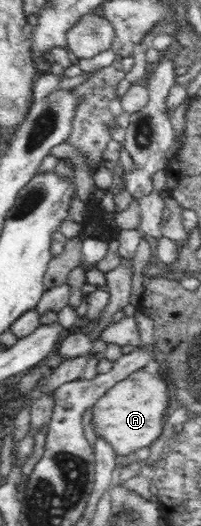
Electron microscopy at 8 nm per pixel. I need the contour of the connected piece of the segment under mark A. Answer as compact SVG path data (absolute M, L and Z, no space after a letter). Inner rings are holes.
M144 369L123 379L92 405L91 423L94 433L104 439L114 449L116 455L123 455L123 457L137 449L150 447L161 435L164 424L161 421L165 417L164 413L168 405L166 385L159 373L151 375Z

